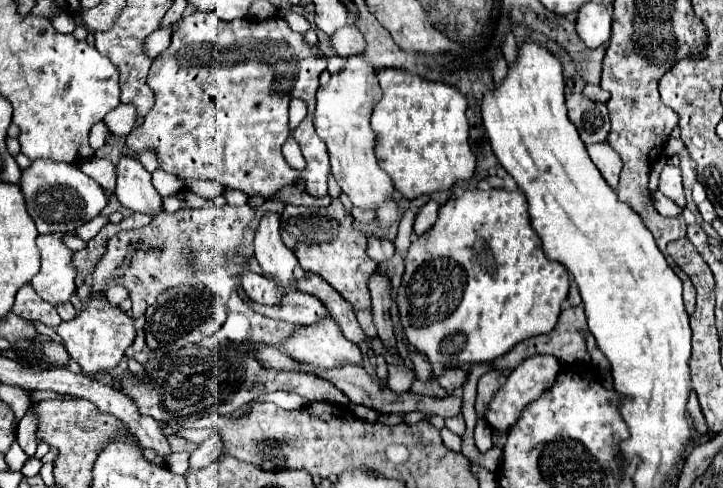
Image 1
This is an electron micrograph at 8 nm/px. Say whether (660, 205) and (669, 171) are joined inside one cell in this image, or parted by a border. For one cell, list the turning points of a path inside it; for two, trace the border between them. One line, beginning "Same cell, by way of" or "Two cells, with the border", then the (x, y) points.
Two cells, with the border (658, 190), (665, 197), (667, 197), (668, 200), (671, 200), (673, 203), (675, 203), (675, 205), (678, 205), (681, 209), (684, 209)

